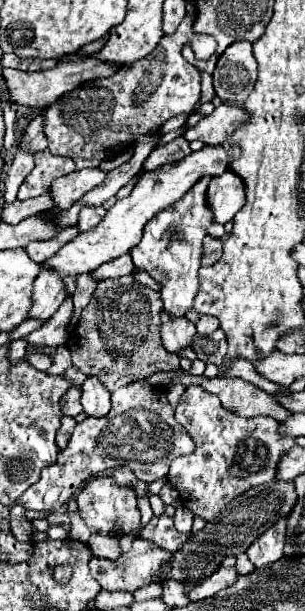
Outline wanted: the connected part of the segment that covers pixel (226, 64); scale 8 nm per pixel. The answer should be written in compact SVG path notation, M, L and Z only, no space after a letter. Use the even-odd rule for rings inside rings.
M238 41L228 45L226 51L218 57L212 77L214 77L214 91L224 103L244 103L246 97L252 93L256 81L256 59L252 55L252 43Z

